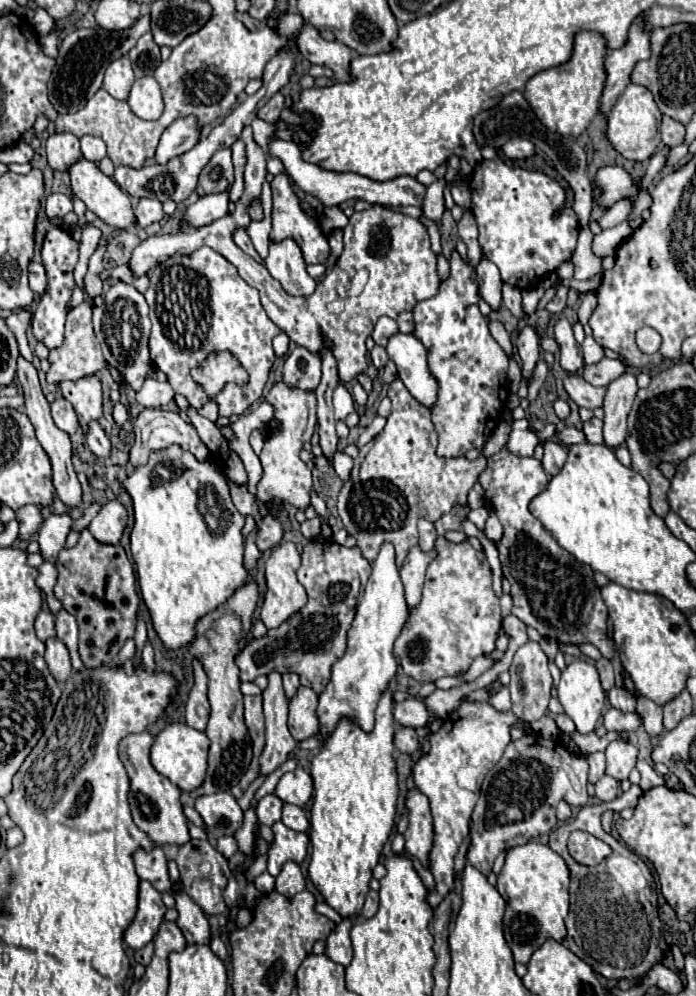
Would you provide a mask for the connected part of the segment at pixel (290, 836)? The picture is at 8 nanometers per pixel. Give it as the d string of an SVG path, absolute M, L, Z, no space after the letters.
M280 821L272 825L272 833L274 833L274 841L268 849L268 873L276 877L284 861L288 859L296 863L304 861L308 849L308 835L292 831Z

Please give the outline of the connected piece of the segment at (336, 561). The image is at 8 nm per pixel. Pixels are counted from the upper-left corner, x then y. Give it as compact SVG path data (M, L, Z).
M310 541L302 551L302 565L298 569L298 581L308 589L308 603L288 619L286 635L282 623L278 631L270 629L264 637L246 643L236 657L240 681L254 681L258 675L272 671L294 671L300 675L302 685L322 693L330 681L332 663L346 651L346 631L356 613L358 589L362 589L362 577L368 577L370 569L372 565L362 557L358 547L348 549L332 541Z

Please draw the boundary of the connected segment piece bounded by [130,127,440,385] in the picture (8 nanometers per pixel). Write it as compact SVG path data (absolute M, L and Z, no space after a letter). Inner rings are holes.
M246 127L240 135L246 143L248 161L244 169L244 193L236 203L236 211L226 217L204 225L202 229L178 231L172 235L154 235L144 239L132 253L130 267L136 277L144 275L150 267L170 259L194 253L198 247L212 247L216 253L226 257L240 273L240 277L260 291L260 301L268 317L300 347L310 349L312 353L322 355L324 349L330 349L338 361L338 377L342 385L348 385L360 373L368 369L368 351L364 349L366 337L372 333L376 321L382 315L398 317L402 311L412 311L418 301L430 299L438 291L438 275L436 275L436 255L430 249L430 237L424 225L418 219L408 215L386 215L386 207L372 205L370 209L356 211L348 225L344 227L344 251L336 265L326 271L324 279L318 281L316 291L308 297L292 297L286 295L278 281L274 281L264 263L254 261L232 241L232 231L236 227L250 225L250 205L260 199L262 183L266 181L266 157L264 151L254 143L252 129ZM360 271L368 271L368 283L364 285L360 295L350 295L348 285L352 277Z

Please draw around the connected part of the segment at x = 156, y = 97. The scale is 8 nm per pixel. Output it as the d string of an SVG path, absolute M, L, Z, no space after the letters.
M154 77L136 79L128 97L128 105L140 119L156 121L164 109L158 81Z

